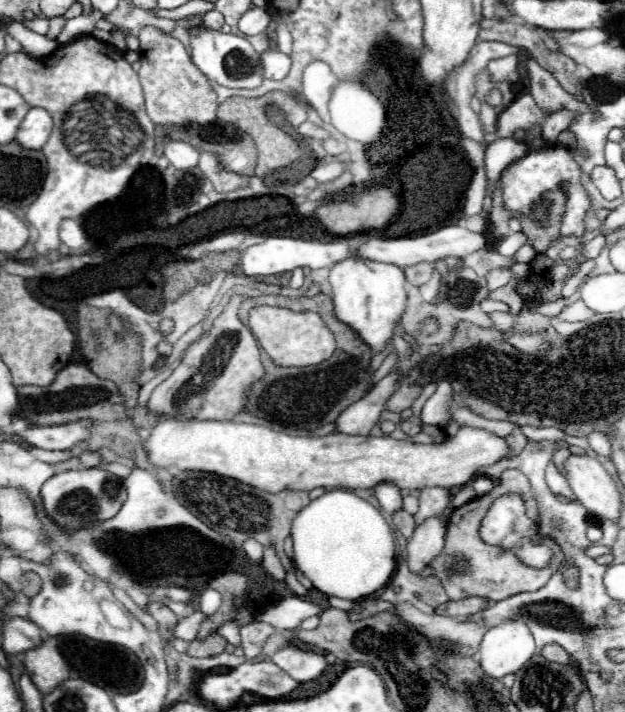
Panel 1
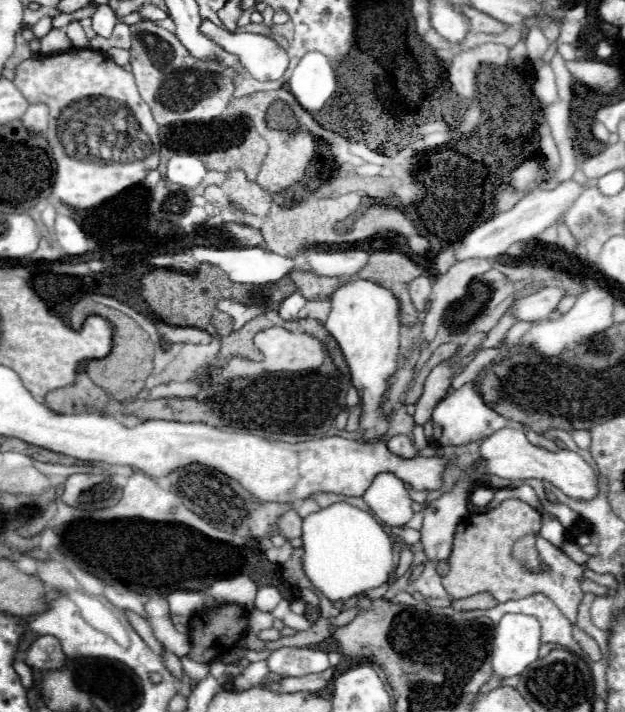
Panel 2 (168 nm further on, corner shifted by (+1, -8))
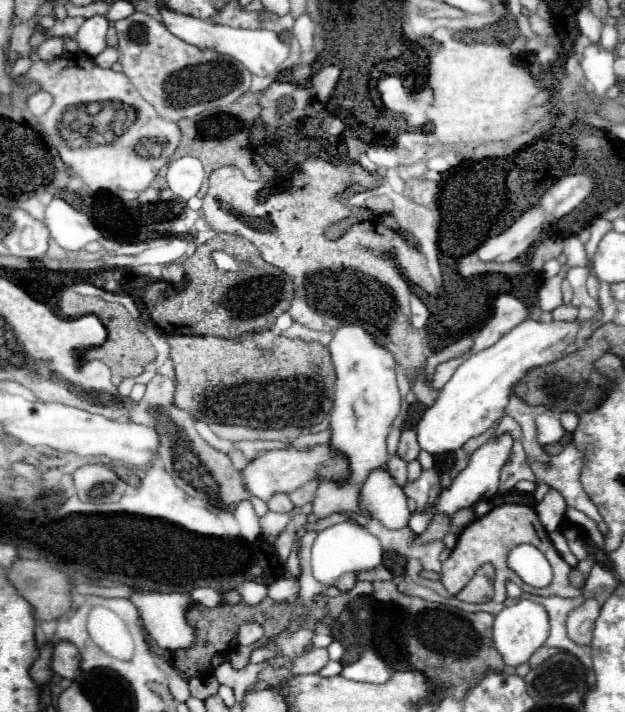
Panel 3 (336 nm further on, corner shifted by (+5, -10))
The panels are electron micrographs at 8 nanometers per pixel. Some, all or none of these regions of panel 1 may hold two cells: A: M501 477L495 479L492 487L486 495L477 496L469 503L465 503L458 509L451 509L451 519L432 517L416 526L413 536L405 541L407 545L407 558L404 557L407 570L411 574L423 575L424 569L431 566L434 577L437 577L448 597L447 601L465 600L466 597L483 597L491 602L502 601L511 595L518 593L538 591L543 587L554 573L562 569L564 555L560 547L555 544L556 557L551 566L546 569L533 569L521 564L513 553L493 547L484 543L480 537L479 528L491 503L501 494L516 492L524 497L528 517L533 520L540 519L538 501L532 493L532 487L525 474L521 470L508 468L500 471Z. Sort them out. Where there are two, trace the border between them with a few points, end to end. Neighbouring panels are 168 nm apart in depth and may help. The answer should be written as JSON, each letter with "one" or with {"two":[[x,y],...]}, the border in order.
{"A":{"two":[[446,520],[443,546],[429,562],[430,565]]}}

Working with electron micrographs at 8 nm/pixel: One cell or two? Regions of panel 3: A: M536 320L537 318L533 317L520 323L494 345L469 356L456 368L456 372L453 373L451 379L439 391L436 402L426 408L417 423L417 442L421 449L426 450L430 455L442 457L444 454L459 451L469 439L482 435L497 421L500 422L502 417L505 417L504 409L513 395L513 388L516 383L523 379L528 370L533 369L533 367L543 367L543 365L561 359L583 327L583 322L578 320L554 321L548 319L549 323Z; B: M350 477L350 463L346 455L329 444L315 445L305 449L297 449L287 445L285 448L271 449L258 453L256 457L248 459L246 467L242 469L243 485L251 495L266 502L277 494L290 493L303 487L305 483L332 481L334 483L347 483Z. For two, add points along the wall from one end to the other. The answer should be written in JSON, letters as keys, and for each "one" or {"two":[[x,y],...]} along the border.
{"A":"one","B":"one"}

